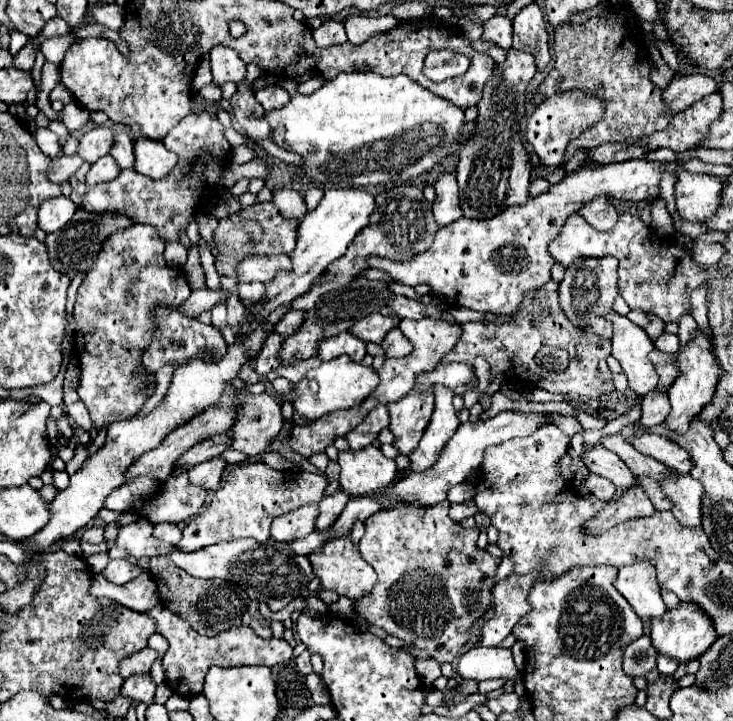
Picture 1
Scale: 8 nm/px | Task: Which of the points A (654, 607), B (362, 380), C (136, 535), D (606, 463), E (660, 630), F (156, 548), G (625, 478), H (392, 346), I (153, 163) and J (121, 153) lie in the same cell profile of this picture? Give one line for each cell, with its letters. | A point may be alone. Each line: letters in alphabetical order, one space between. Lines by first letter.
A
B
C F
D G
E
H
I
J

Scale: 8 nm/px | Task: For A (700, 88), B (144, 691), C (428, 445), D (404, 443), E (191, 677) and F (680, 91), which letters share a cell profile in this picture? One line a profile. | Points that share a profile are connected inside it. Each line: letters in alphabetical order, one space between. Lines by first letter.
A F
B
C
D
E

